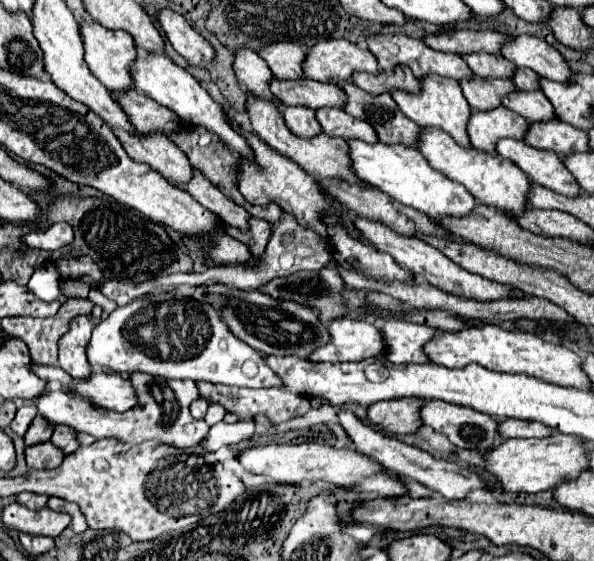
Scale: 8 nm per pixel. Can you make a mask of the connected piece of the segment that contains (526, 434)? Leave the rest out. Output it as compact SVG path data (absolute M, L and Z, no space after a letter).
M506 418L498 422L498 434L502 438L546 438L552 434L552 428L540 422L516 422L516 418Z

